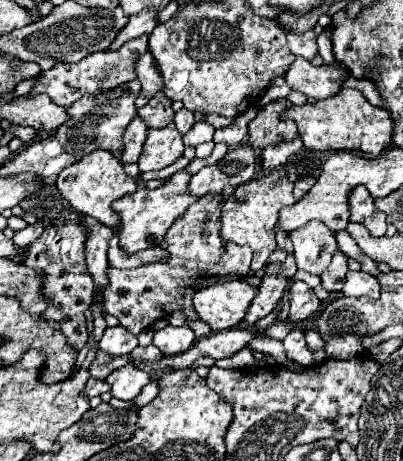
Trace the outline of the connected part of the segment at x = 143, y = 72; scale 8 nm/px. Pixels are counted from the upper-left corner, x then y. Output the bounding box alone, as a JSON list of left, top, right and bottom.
[136,52,164,108]

